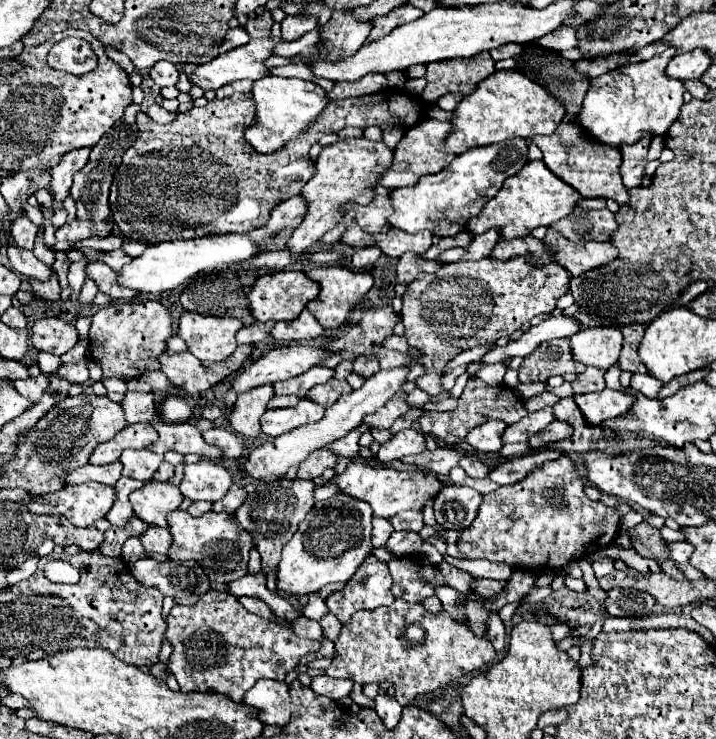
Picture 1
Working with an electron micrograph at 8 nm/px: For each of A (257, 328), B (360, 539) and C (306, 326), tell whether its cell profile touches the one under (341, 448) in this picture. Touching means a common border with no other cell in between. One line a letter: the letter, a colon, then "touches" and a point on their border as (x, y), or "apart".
A: apart
B: apart
C: apart

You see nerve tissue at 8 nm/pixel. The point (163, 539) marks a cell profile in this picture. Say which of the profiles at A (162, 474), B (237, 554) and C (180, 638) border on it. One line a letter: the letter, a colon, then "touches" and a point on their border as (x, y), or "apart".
A: apart
B: touches (171, 540)
C: apart

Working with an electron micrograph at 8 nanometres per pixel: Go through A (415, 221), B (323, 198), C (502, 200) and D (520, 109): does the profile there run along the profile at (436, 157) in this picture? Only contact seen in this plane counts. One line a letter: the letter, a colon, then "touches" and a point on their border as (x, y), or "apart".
A: touches (425, 175)
B: touches (386, 168)
C: apart
D: touches (445, 140)

